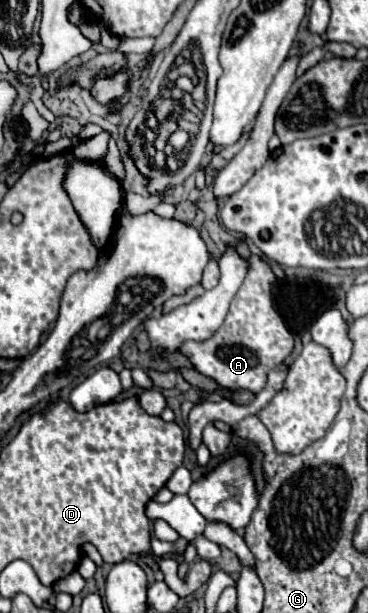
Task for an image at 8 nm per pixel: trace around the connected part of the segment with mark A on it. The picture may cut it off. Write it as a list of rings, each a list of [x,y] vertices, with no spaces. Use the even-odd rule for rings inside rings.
[[[251,257],[251,269],[231,301],[231,309],[223,327],[203,343],[189,341],[181,347],[181,353],[191,359],[193,367],[199,373],[211,377],[225,389],[261,391],[267,383],[267,373],[271,371],[271,367],[283,363],[293,351],[293,335],[273,307],[273,281],[275,275],[269,265],[259,257]]]

